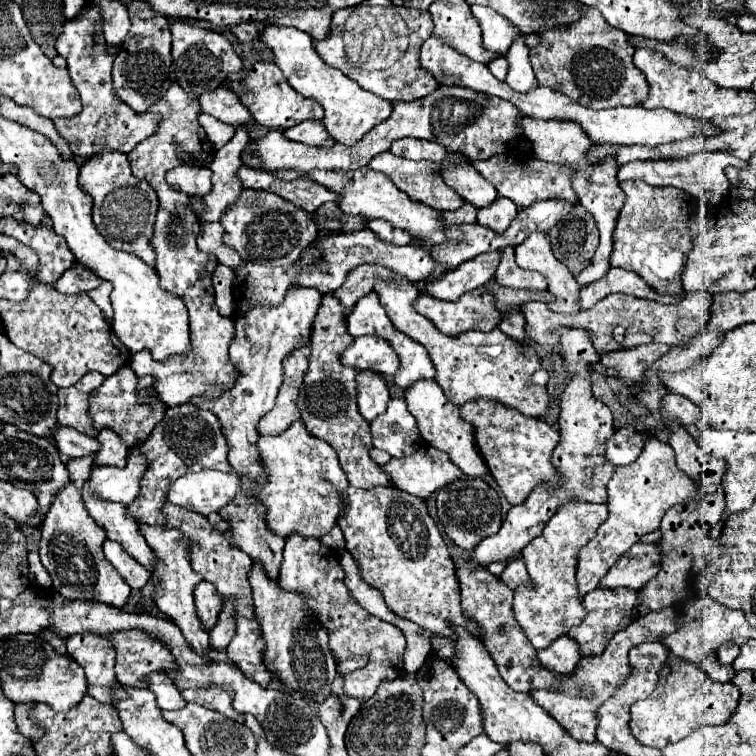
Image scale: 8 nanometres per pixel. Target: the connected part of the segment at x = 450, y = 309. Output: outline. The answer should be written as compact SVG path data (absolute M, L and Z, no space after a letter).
M484 286L466 292L464 296L460 296L454 302L436 300L434 296L424 296L424 292L420 292L418 298L416 298L416 302L414 302L414 310L418 314L424 314L426 318L430 318L436 324L436 328L440 332L448 334L448 336L456 336L456 334L468 332L468 330L490 332L500 322L500 312L496 312L496 308L492 308L492 296L488 296L488 288L484 288Z

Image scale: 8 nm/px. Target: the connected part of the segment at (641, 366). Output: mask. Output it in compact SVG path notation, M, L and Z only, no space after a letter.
M646 344L636 348L622 348L602 356L602 364L606 368L614 368L616 376L631 383L640 383L644 379L646 369L659 360L670 346L666 344Z

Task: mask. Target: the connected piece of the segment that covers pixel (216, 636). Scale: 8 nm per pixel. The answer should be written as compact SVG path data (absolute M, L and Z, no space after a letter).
M224 600L224 610L214 630L210 630L210 642L216 650L224 650L236 634L236 620L232 620L232 612L236 612L236 600Z

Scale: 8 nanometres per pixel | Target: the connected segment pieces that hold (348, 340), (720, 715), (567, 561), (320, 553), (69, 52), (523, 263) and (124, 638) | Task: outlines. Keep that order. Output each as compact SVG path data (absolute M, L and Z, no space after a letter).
M324 294L324 300L318 308L314 328L312 328L312 354L310 354L310 368L304 376L304 384L300 388L300 414L304 418L306 428L326 440L340 458L342 470L348 476L348 482L354 488L376 488L376 486L390 486L388 474L380 464L370 458L372 450L372 436L370 424L360 416L356 404L356 370L344 366L340 356L348 344L352 344L352 336L348 334L348 324L344 316L344 308L340 308L340 300L332 294Z
M668 658L660 670L656 690L646 700L640 700L632 706L630 730L640 744L661 749L686 738L698 726L724 724L730 718L732 710L738 706L738 698L740 692L730 682L714 682L710 680L708 672L704 672L694 662Z
M568 502L546 522L544 532L524 546L522 560L526 564L532 588L518 586L514 592L512 608L518 624L524 628L528 640L536 650L548 648L556 638L564 636L572 626L578 626L584 620L586 608L582 598L578 596L576 584L578 552L596 536L598 526L606 518L606 504Z
M300 534L288 536L278 580L284 590L300 592L308 598L310 608L314 610L322 626L328 628L330 650L336 660L346 660L348 656L360 656L360 654L370 656L368 666L350 672L346 676L344 690L348 696L354 696L358 700L368 700L370 696L374 696L378 684L384 678L392 680L404 674L402 666L402 654L406 648L404 634L394 624L388 624L372 616L350 598L348 588L344 586L344 570L338 562L336 550L324 546L318 538L304 538Z
M90 4L84 18L64 22L56 38L56 52L64 56L68 62L72 84L79 91L84 108L78 116L56 118L52 122L56 124L56 132L60 132L64 140L68 140L72 152L78 158L90 158L102 148L112 148L128 154L136 144L156 134L156 124L160 122L160 118L152 112L132 112L132 108L128 108L128 104L124 104L114 92L110 76L114 56L106 52L106 40L102 34L102 16L98 6Z
M532 232L528 240L524 240L520 246L514 248L514 252L516 264L520 268L536 270L548 280L548 292L554 296L554 302L550 302L548 306L554 308L554 312L572 314L580 310L578 306L580 284L568 272L568 268L564 268L564 264L560 264L554 258L546 234Z
M144 632L112 634L116 646L116 680L126 686L148 688L148 676L160 670L176 670L176 660L166 644L144 636Z

